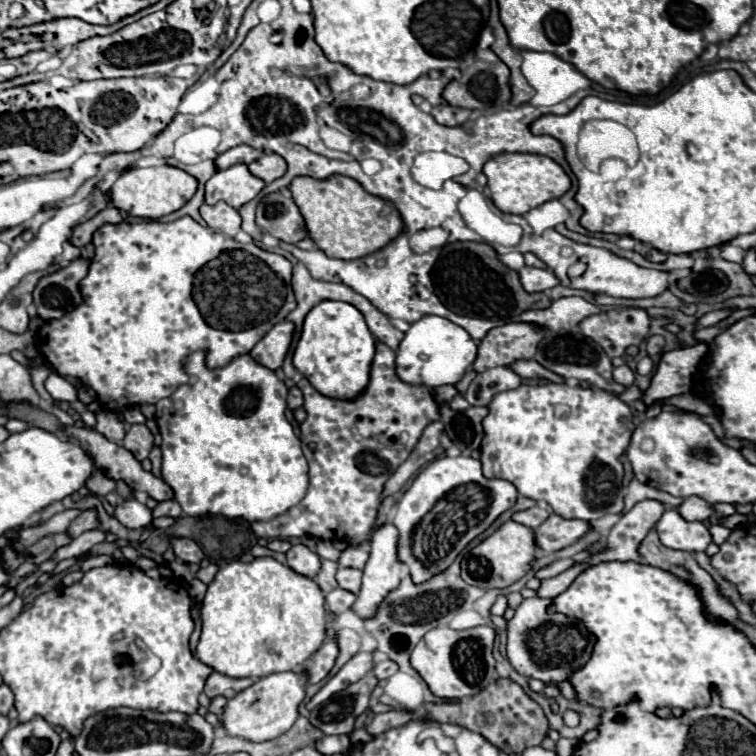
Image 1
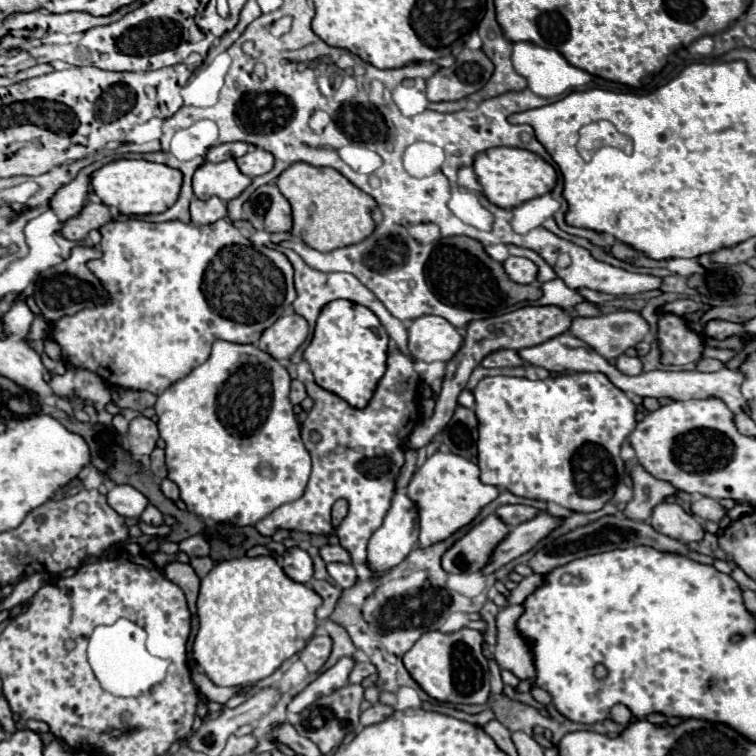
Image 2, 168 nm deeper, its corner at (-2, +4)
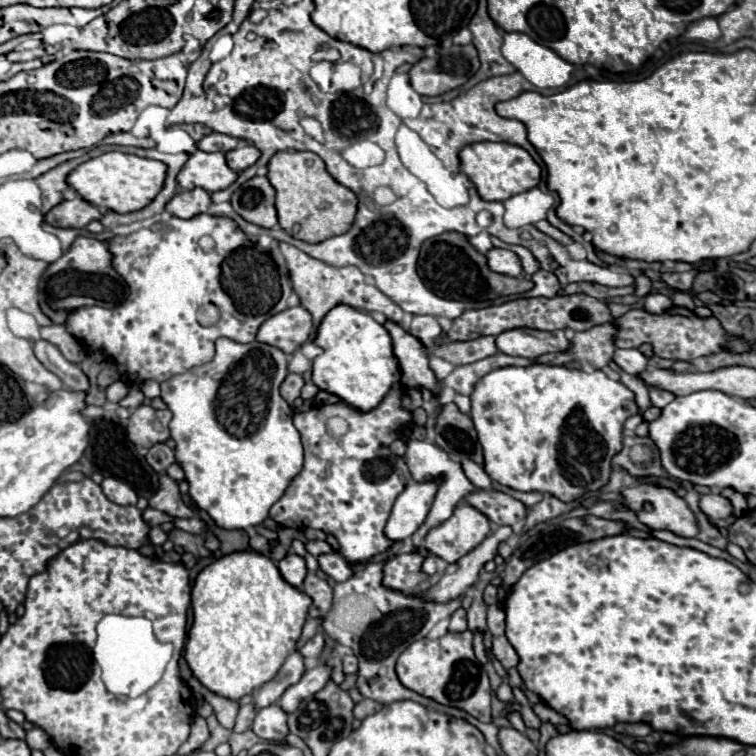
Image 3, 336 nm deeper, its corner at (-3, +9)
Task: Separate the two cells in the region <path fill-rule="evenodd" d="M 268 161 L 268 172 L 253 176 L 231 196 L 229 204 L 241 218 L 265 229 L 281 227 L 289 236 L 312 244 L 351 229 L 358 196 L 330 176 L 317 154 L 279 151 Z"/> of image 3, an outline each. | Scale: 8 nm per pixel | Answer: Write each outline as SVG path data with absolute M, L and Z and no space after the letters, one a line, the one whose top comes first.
M279 151L268 161L268 172L264 174L275 189L278 227L289 236L312 244L351 229L357 212L358 196L330 176L324 161L317 154Z
M264 173L241 184L241 188L233 192L229 204L241 218L256 226L270 229L278 225L275 189Z

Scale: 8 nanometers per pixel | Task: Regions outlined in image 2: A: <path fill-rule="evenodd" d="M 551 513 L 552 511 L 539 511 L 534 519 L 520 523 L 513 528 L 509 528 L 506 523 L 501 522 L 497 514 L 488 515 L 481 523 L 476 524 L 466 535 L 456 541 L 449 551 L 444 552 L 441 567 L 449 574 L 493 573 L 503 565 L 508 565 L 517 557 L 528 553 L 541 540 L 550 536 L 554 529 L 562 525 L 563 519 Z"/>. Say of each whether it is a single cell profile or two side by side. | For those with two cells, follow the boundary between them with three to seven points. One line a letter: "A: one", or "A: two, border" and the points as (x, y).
A: two, border (511, 528), (495, 547), (491, 559), (483, 571)

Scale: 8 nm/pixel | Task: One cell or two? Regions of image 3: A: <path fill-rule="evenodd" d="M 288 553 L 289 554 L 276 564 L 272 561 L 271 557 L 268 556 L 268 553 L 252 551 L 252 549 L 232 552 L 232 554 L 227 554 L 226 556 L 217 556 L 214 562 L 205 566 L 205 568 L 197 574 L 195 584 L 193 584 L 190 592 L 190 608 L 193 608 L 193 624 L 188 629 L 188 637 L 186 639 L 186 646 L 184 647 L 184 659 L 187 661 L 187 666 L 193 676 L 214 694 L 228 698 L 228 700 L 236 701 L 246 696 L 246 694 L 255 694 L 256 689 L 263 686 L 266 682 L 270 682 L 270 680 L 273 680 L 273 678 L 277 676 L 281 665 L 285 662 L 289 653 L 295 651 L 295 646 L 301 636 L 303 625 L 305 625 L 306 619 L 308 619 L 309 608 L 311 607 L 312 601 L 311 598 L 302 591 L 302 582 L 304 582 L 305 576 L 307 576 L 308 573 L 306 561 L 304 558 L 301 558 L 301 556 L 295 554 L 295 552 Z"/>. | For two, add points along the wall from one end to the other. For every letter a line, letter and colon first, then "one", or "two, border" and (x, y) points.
A: two, border (277, 564), (280, 575), (288, 583), (301, 589)

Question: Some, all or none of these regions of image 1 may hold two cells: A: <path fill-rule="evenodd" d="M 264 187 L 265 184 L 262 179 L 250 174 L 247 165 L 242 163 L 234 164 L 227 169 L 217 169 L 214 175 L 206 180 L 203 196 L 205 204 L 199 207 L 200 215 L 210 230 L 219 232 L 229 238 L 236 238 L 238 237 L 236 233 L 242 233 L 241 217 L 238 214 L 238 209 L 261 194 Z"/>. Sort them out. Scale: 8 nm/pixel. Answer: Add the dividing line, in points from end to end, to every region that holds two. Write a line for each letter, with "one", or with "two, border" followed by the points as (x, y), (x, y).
A: two, border (205, 204), (214, 204), (221, 200), (237, 210)

